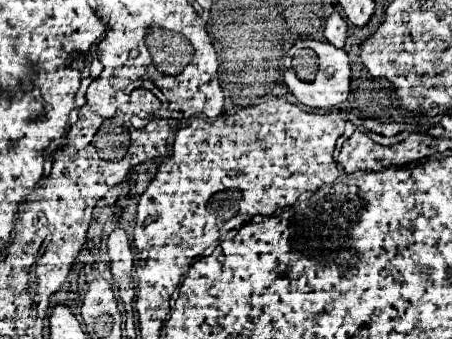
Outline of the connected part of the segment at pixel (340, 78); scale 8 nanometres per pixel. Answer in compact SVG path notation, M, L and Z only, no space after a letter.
M299 39L299 41L295 41L295 45L287 51L287 57L285 57L285 63L289 63L289 61L297 61L297 59L301 59L301 55L303 55L303 49L311 49L315 55L317 55L317 63L319 63L319 67L317 67L317 75L315 75L315 79L313 81L303 81L303 79L299 79L297 75L295 75L295 71L293 71L293 67L285 67L283 69L283 83L289 87L289 91L303 103L303 105L307 105L307 107L313 107L313 109L319 109L319 107L325 107L325 109L329 109L329 107L333 107L333 105L337 105L337 103L343 103L345 99L347 99L347 95L349 95L349 91L351 91L351 67L349 67L349 57L347 57L347 53L343 51L343 49L337 49L337 47L333 47L331 43L323 43L323 41L317 41L317 39Z

